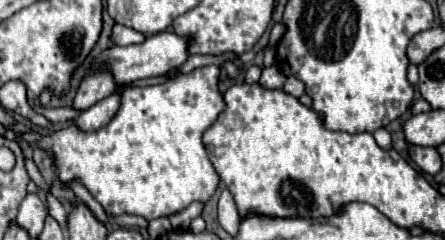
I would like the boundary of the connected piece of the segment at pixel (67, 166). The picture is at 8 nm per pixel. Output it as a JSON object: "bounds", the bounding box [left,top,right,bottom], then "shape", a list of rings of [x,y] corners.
{"bounds":[21,66,225,220],"shape":[[[205,66],[189,74],[171,78],[165,84],[125,88],[121,94],[119,112],[107,126],[95,132],[83,132],[73,124],[47,134],[29,130],[23,132],[21,138],[27,144],[45,150],[51,156],[55,176],[61,184],[71,186],[75,180],[79,180],[91,192],[91,196],[103,206],[103,210],[109,212],[111,216],[135,214],[143,216],[145,220],[155,220],[161,216],[181,212],[195,200],[207,202],[215,192],[219,184],[219,174],[215,172],[213,164],[207,158],[203,146],[203,134],[215,124],[217,116],[223,110],[225,100],[223,94],[219,92],[219,66]]]}

